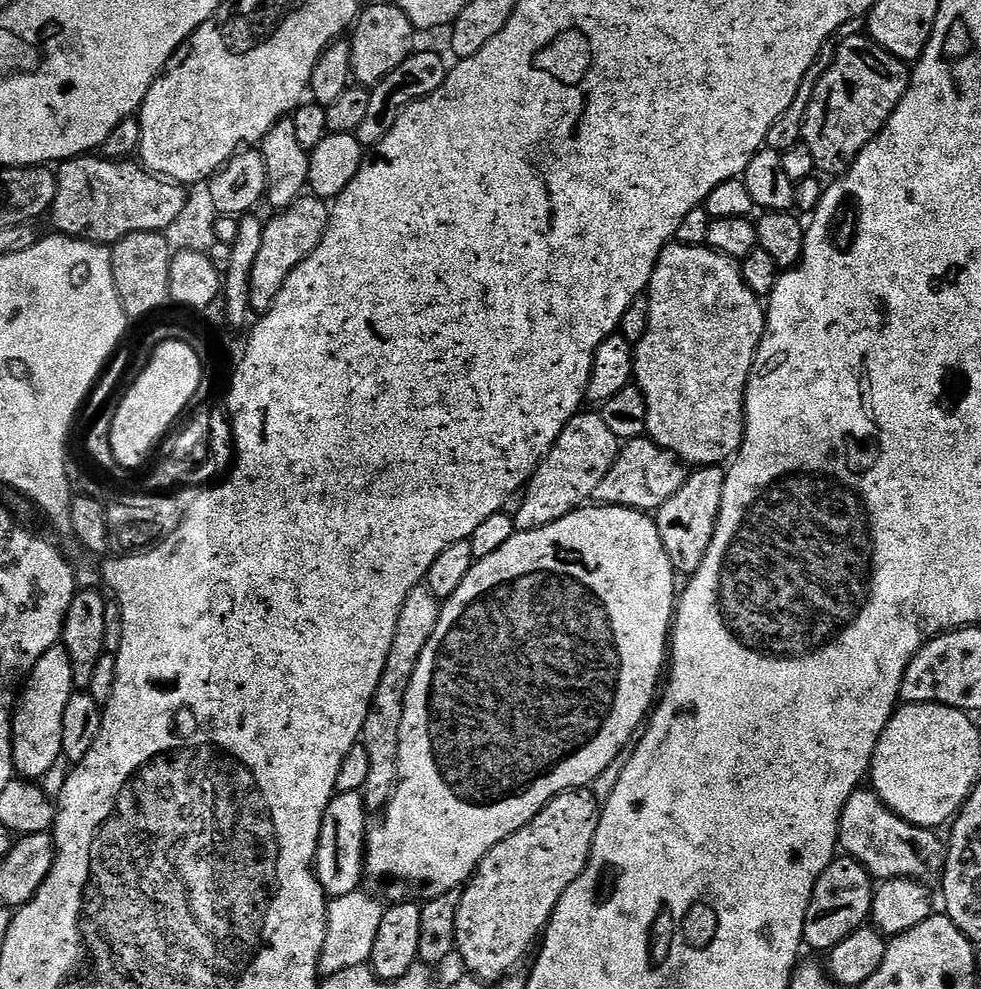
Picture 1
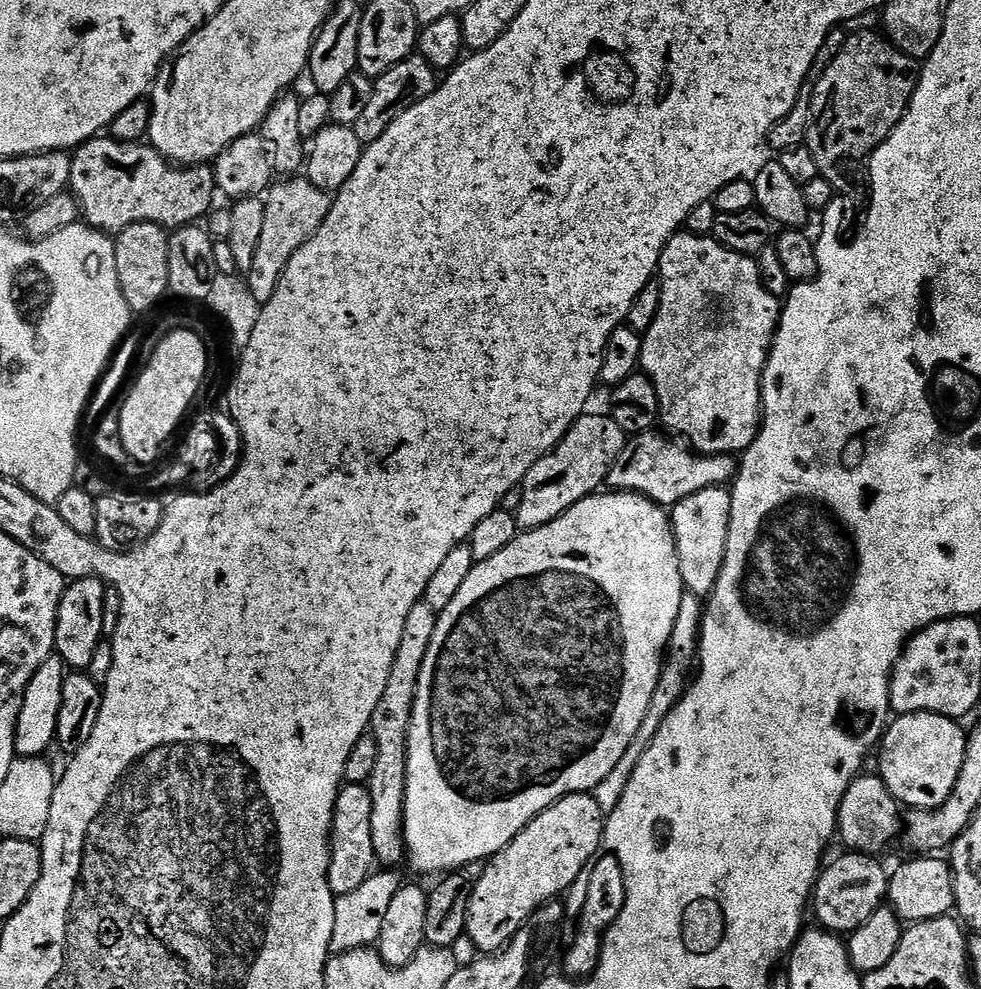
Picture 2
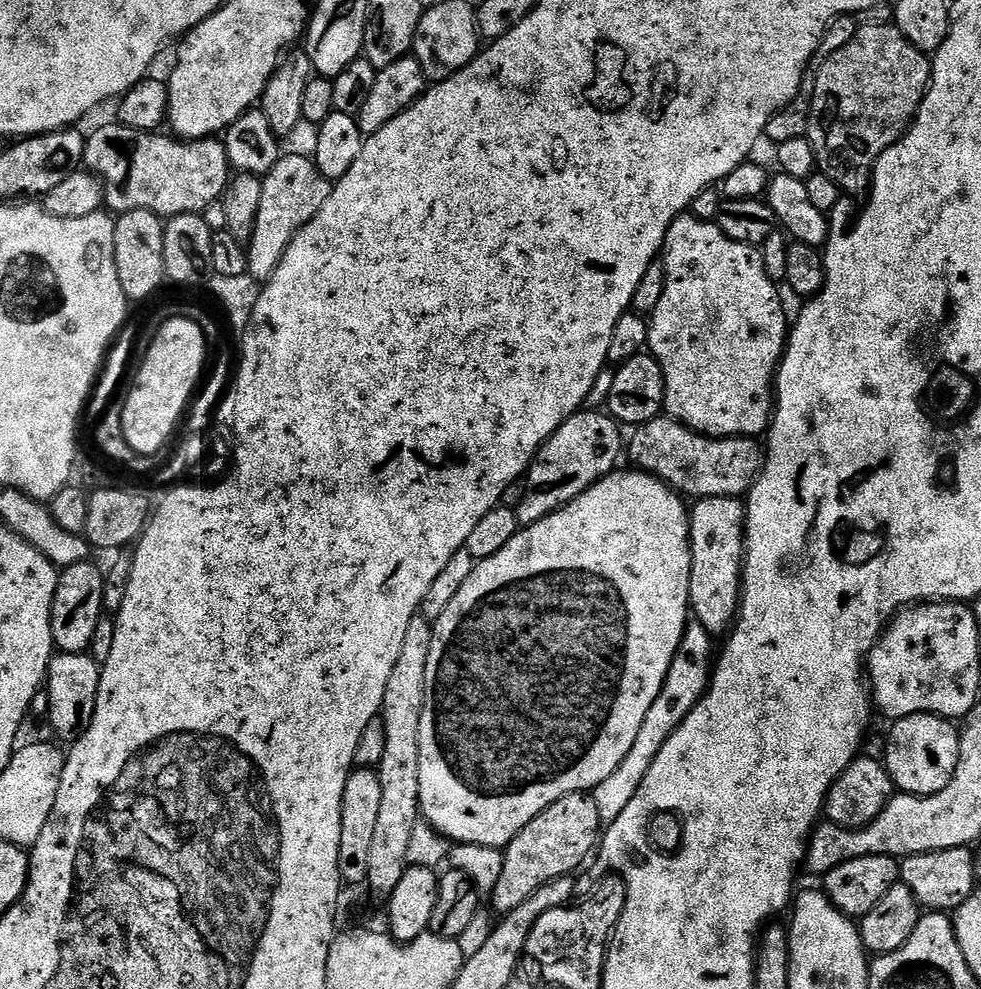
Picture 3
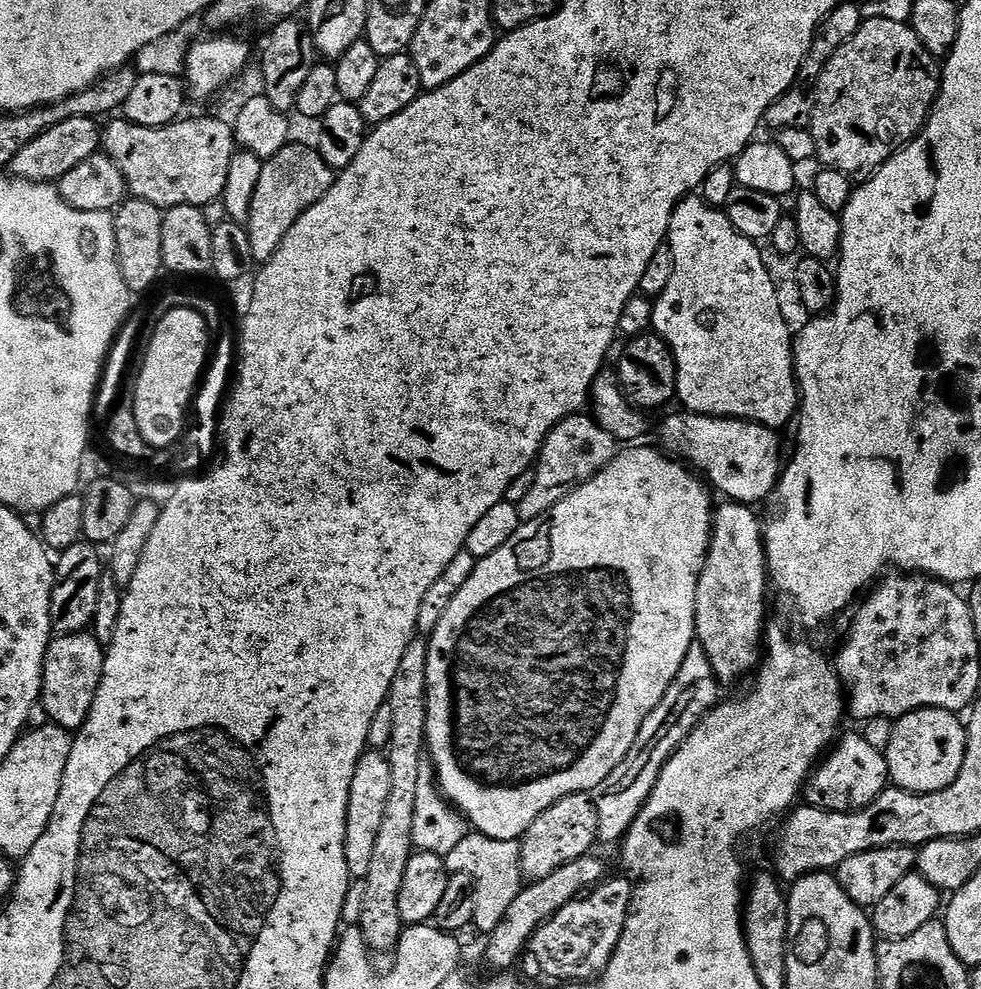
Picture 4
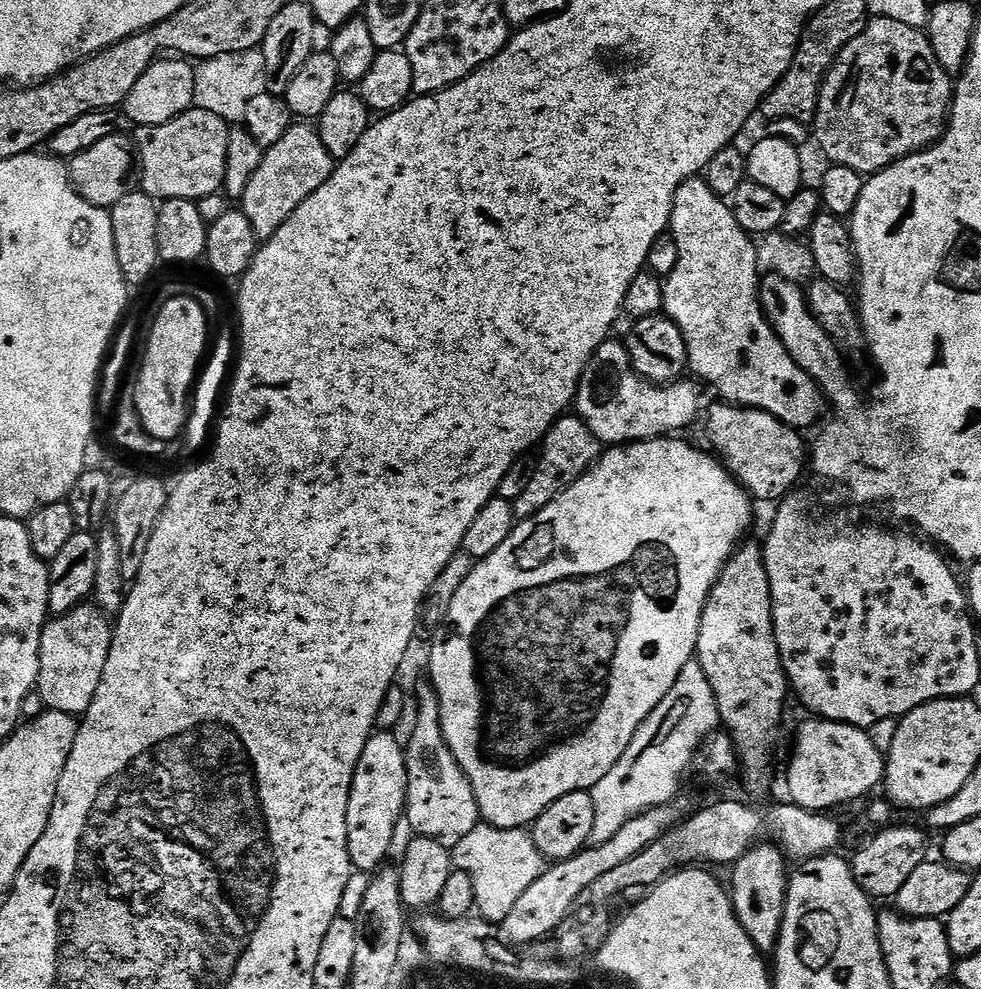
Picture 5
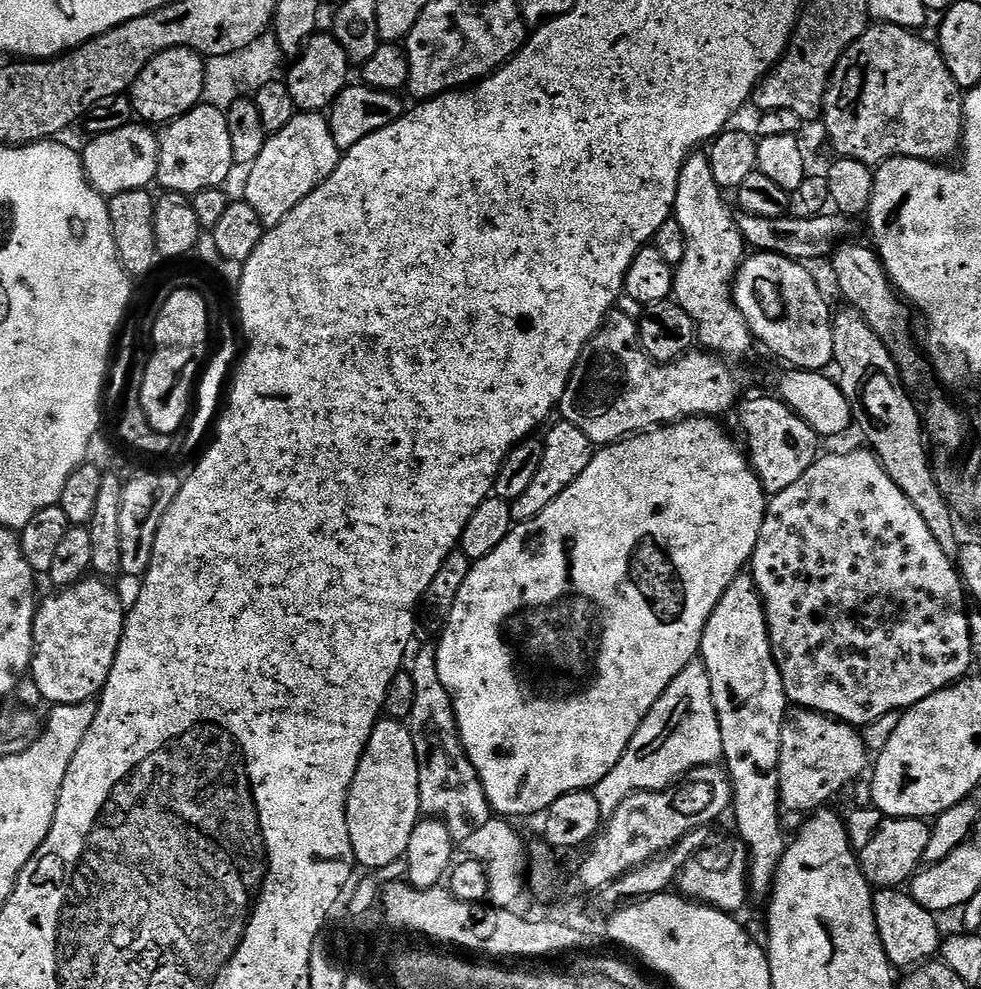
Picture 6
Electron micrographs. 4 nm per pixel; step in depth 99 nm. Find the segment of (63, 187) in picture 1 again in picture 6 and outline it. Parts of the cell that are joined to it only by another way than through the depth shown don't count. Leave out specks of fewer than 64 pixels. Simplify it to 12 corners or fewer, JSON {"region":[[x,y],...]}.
{"region":[[225,109],[159,129],[156,184],[193,197],[234,171]]}

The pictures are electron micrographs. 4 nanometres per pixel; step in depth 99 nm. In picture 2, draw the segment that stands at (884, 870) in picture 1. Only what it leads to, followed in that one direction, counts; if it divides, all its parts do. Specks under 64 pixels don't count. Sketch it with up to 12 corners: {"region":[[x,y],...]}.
{"region":[[879,776],[850,782],[838,840],[880,854],[897,843],[902,808]]}

